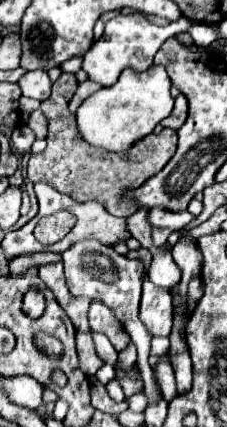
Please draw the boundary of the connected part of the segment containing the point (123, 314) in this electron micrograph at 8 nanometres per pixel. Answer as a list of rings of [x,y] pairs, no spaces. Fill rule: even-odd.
[[[79,241],[73,247],[69,247],[63,253],[63,265],[65,265],[65,279],[69,285],[69,291],[75,297],[89,297],[89,299],[97,299],[103,305],[107,305],[115,317],[121,321],[121,325],[125,327],[125,331],[131,335],[131,339],[137,345],[137,365],[141,369],[143,381],[145,381],[145,395],[147,401],[153,403],[157,401],[157,397],[161,395],[161,387],[153,375],[153,367],[147,363],[149,357],[149,343],[151,343],[151,335],[147,333],[145,325],[141,325],[139,319],[139,299],[141,299],[141,277],[143,277],[143,261],[141,259],[129,259],[123,257],[119,253],[115,253],[111,247],[101,245],[101,241]],[[115,269],[119,279],[115,279]]]

